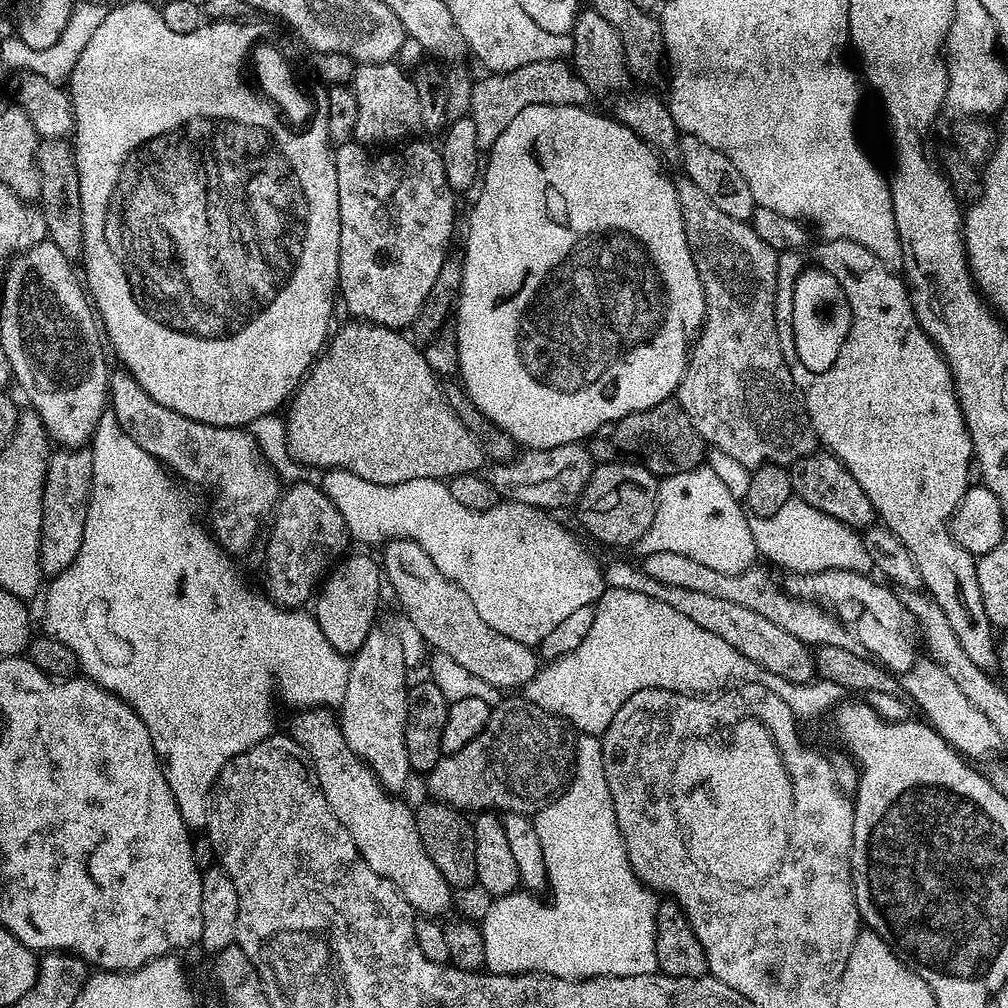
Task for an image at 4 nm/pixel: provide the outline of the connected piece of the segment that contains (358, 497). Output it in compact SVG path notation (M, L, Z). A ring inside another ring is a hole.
M341 468L325 471L321 475L319 487L323 488L325 494L330 498L330 502L334 502L334 506L338 506L338 514L342 514L342 518L348 527L348 535L355 543L357 540L360 544L377 544L377 546L380 546L389 540L413 540L418 542L418 546L422 546L422 550L426 550L426 554L430 554L430 562L434 562L434 566L438 566L438 570L442 570L442 574L446 574L446 578L450 578L455 584L462 586L462 590L466 590L466 594L470 598L470 602L474 602L474 610L478 610L482 622L486 622L486 626L494 626L494 630L498 630L498 634L506 634L506 638L514 638L514 642L537 646L536 644L542 643L555 628L562 627L575 612L580 612L583 608L591 609L605 590L605 569L602 564L600 566L599 562L584 549L583 542L574 533L567 532L552 517L555 515L549 514L543 508L535 508L529 504L515 502L500 502L497 503L495 508L485 512L475 512L474 510L466 510L466 506L461 506L454 499L454 494L450 494L447 483L438 480L414 478L410 482L402 482L397 479L393 484L366 482L366 478L358 478L358 474L350 474Z

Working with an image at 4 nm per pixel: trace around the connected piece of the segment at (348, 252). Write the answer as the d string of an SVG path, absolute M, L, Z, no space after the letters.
M420 139L395 150L369 150L349 142L334 152L340 219L339 299L344 299L345 306L356 315L353 317L397 330L407 329L422 310L422 302L426 302L426 294L430 294L430 286L434 286L434 278L438 278L438 270L442 270L442 262L450 254L448 243L456 224L457 197L450 182L446 182L439 147Z

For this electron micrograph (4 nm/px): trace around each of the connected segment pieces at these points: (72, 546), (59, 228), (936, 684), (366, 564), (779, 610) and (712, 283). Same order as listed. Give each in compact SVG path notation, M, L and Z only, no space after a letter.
M56 450L51 453L42 490L40 527L40 575L51 578L62 574L82 550L82 530L86 530L86 510L90 506L90 486L94 462L88 450Z
M64 138L41 139L36 146L36 169L40 175L38 207L46 222L47 243L58 246L58 250L62 250L62 254L66 254L68 260L79 261L84 251L84 227L82 190L78 182L78 166L73 145Z
M916 658L912 662L912 700L925 712L927 723L936 729L936 733L966 758L980 756L992 747L997 747L996 731L989 719L974 706L957 687L957 683L946 674L946 670L929 658Z
M368 556L343 557L329 571L326 579L319 585L315 597L314 615L322 634L339 652L355 654L366 642L369 632L373 631L376 620L376 603L380 600L380 584L382 588L382 568Z
M662 550L660 553L650 553L642 560L642 569L654 582L666 586L680 586L682 590L699 590L701 594L711 594L714 598L730 598L730 602L738 602L738 606L746 606L746 610L754 610L754 614L762 614L762 618L770 618L774 626L782 626L786 634L794 634L802 643L809 646L842 646L842 650L854 650L854 654L865 655L865 641L859 640L843 619L837 618L831 611L819 608L808 600L799 600L791 596L782 585L776 581L771 567L758 568L751 566L740 575L724 574L698 562L686 554L671 553Z
M681 175L679 179L675 181L676 193L678 194L680 210L684 214L684 233L686 234L688 249L694 258L694 266L698 270L698 278L702 282L704 319L702 327L699 329L699 331L701 330L700 337L697 340L695 337L686 357L684 376L680 379L680 386L674 393L675 399L682 406L682 410L686 410L686 418L690 418L690 422L694 422L694 430L698 430L698 434L704 439L705 445L717 448L725 454L730 454L735 461L740 462L742 466L751 470L762 467L764 464L791 466L796 460L801 460L804 456L811 454L811 452L817 451L818 441L815 432L810 430L804 405L798 395L794 378L786 366L786 358L782 358L782 346L778 342L778 326L774 318L776 275L778 274L776 258L778 253L770 246L766 246L766 242L762 242L762 238L758 238L758 234L754 234L751 223L730 218L730 214L722 214L722 210L718 210L718 206L714 206L714 202L710 202L710 198L706 198L706 194L702 194L702 190L698 190L698 186L694 186L694 182L690 182L688 176Z

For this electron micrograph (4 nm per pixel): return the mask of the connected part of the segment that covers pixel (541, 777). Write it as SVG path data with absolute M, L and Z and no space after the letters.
M504 698L496 708L492 709L490 718L486 722L486 726L474 737L470 742L466 742L466 746L462 746L462 750L457 752L449 752L441 755L440 761L434 766L432 772L427 773L426 780L428 780L428 792L433 801L448 804L452 808L459 808L468 814L480 814L485 810L499 810L501 813L507 814L510 812L523 812L525 814L535 814L541 808L547 806L551 800L555 800L557 796L564 793L564 789L572 780L572 773L576 766L576 746L573 737L568 737L569 729L566 727L563 720L559 716L550 714L546 710L542 710L538 706L534 706L529 700L517 698L517 700L510 700Z

